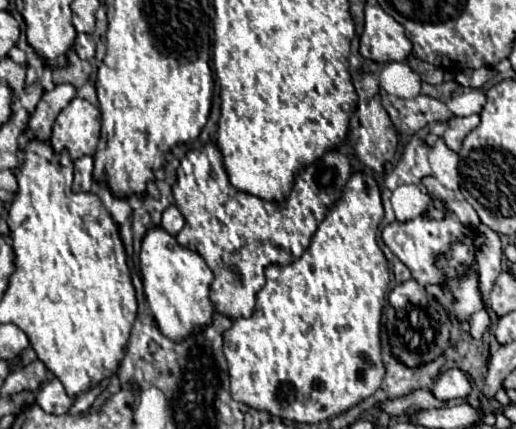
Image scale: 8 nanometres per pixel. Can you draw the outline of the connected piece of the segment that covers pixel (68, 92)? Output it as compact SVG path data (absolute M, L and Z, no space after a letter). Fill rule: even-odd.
M57 84L55 90L43 94L41 102L37 104L37 108L31 114L29 124L27 124L31 128L31 132L35 134L35 138L47 140L51 136L55 118L75 98L75 94L77 94L77 90L71 84Z

